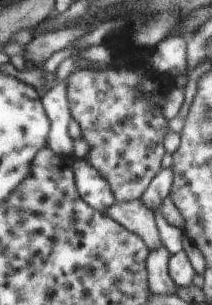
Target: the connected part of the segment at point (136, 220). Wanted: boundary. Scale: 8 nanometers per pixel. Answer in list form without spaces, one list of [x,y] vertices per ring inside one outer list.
[[[141,198],[131,201],[116,201],[106,211],[107,216],[127,230],[137,234],[151,251],[162,246],[155,217],[151,209],[143,205]]]

